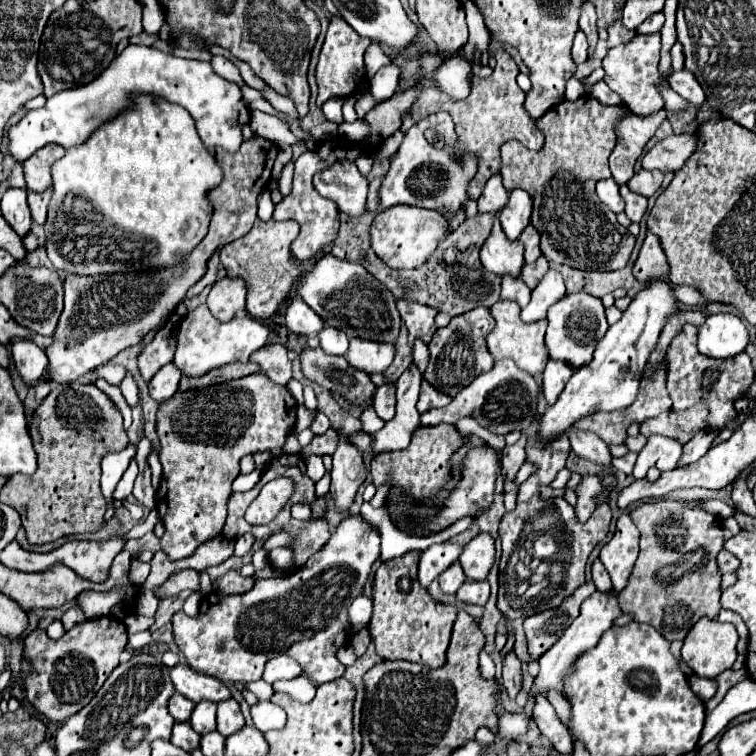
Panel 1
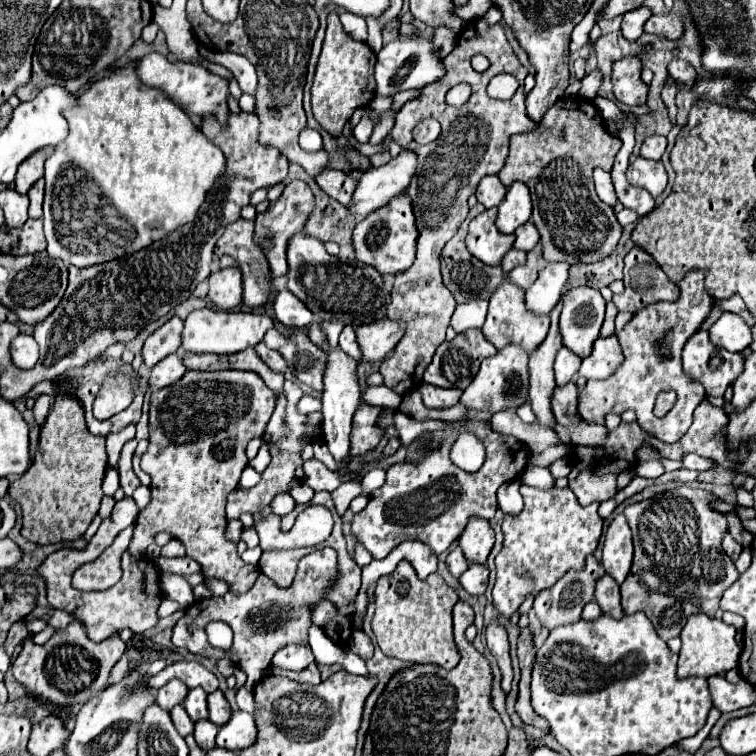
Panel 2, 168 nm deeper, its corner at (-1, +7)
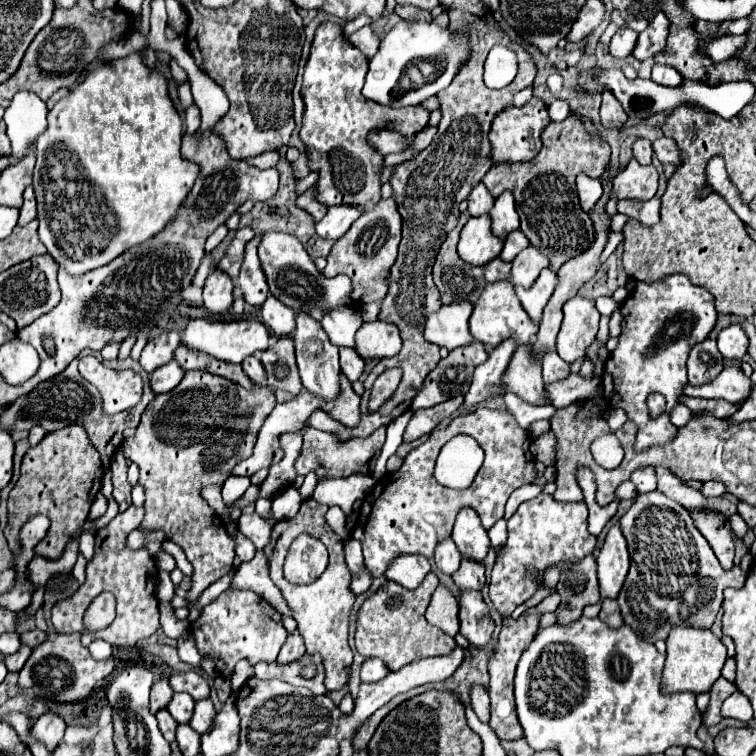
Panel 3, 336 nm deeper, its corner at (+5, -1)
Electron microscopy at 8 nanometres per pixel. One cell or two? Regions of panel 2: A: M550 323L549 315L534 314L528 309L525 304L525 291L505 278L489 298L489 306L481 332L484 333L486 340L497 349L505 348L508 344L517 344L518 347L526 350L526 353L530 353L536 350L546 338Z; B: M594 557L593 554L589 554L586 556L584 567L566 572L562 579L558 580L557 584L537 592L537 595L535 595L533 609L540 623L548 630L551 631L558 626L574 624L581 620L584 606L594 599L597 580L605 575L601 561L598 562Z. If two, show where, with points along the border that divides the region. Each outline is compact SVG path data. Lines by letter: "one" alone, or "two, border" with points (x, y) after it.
A: one
B: one

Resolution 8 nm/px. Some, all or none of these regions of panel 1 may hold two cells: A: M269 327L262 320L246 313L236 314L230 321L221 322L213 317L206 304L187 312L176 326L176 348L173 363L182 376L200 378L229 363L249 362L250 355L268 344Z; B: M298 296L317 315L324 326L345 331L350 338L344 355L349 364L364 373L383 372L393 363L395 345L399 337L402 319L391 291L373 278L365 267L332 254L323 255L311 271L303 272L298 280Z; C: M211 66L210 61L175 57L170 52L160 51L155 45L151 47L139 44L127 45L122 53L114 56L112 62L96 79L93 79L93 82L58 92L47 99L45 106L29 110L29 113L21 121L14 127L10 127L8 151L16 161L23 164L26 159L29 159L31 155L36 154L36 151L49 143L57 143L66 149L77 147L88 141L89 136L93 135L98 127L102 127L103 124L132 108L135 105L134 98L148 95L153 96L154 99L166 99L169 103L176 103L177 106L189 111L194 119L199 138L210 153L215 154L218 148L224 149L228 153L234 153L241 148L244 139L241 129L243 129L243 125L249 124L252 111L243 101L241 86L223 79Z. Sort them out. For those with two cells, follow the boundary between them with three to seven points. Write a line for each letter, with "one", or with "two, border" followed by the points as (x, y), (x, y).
A: one
B: two, border (350, 338), (356, 336), (369, 340), (388, 342), (394, 345)
C: one

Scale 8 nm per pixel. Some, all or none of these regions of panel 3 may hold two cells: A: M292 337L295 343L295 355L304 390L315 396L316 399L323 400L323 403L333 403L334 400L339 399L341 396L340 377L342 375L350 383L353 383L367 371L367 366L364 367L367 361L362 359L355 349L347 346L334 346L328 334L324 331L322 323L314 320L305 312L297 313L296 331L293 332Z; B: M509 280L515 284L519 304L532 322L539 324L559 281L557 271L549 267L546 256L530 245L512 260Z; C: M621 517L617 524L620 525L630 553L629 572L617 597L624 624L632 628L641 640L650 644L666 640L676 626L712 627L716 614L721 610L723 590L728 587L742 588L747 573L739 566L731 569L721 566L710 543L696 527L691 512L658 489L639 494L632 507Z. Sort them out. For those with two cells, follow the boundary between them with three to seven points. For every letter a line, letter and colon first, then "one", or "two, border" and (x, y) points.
A: two, border (339, 347), (338, 362), (343, 374)
B: two, border (549, 267), (545, 267), (528, 287), (515, 287)
C: one

